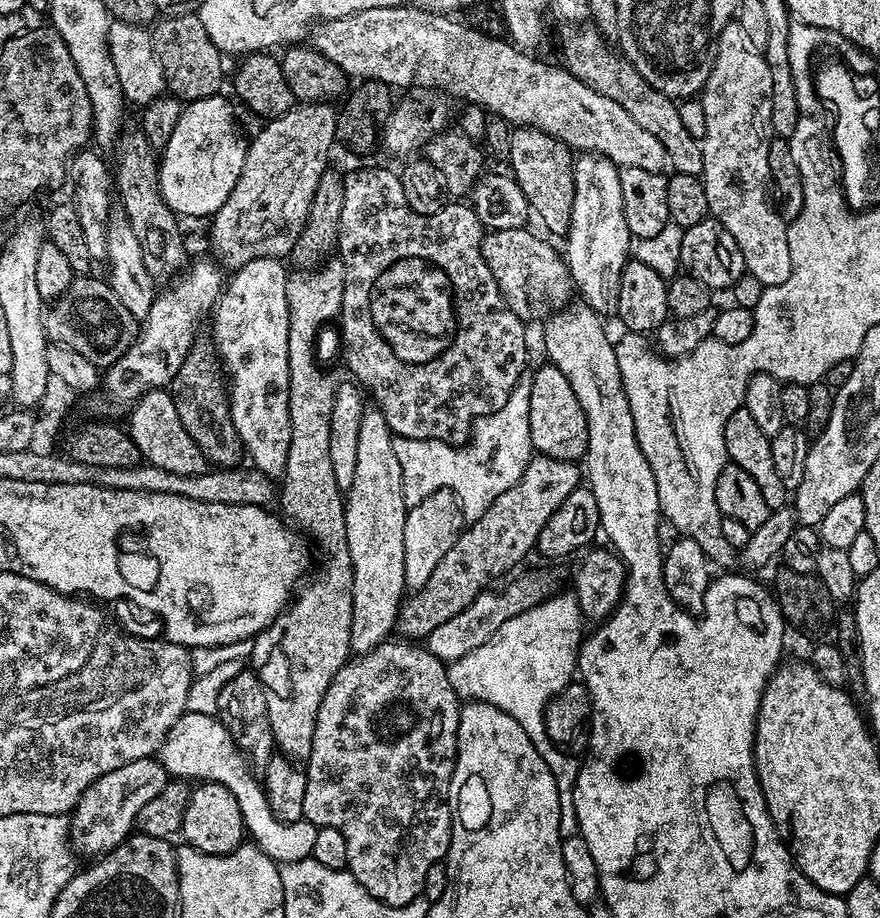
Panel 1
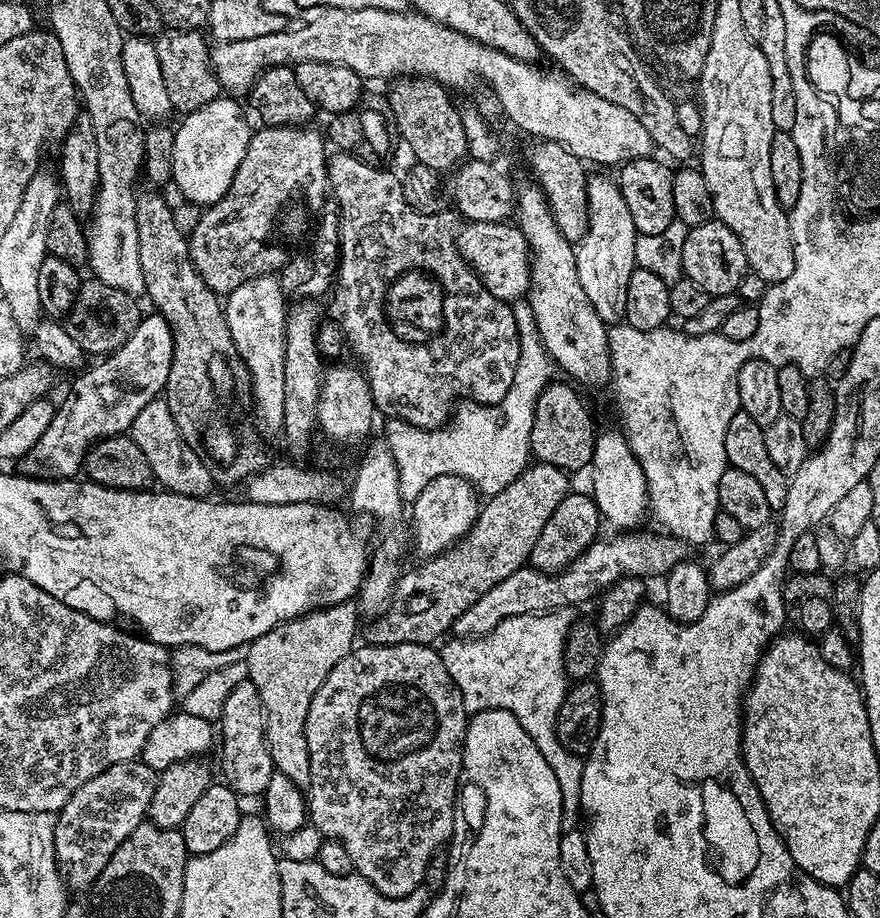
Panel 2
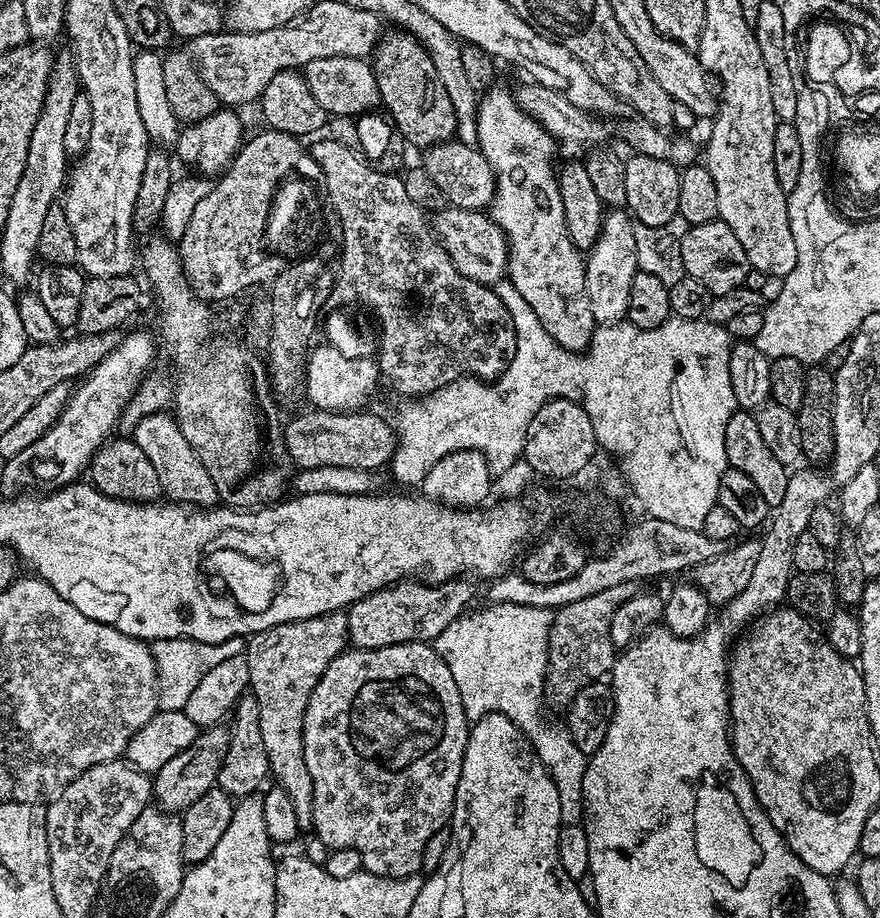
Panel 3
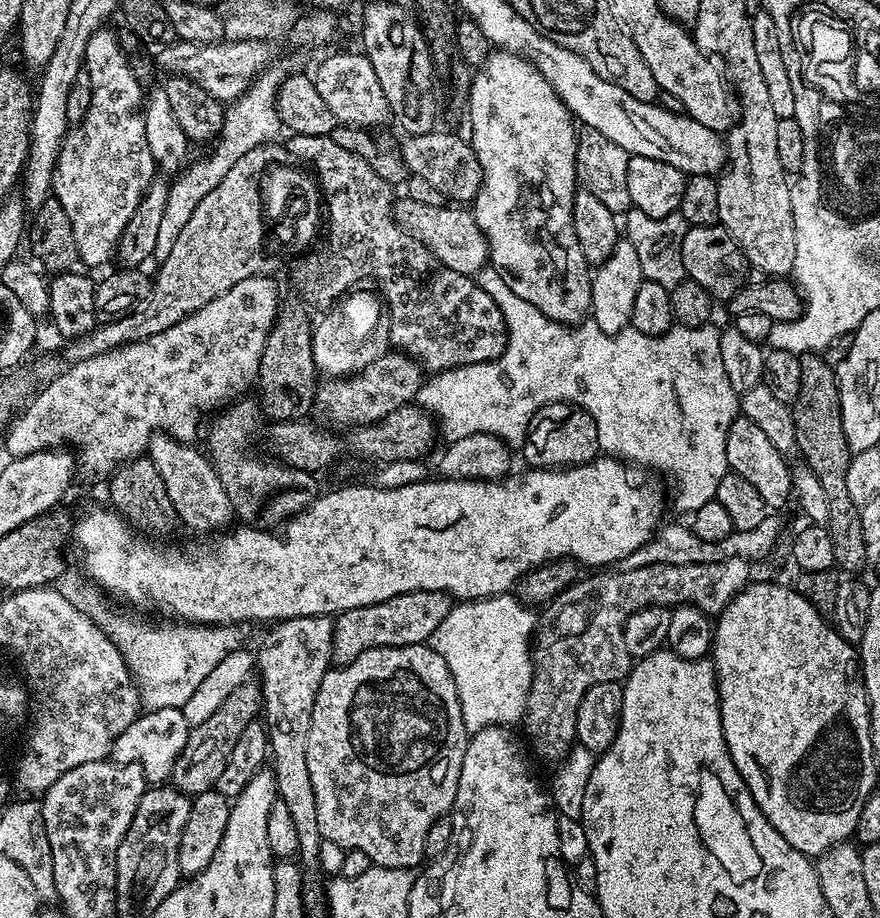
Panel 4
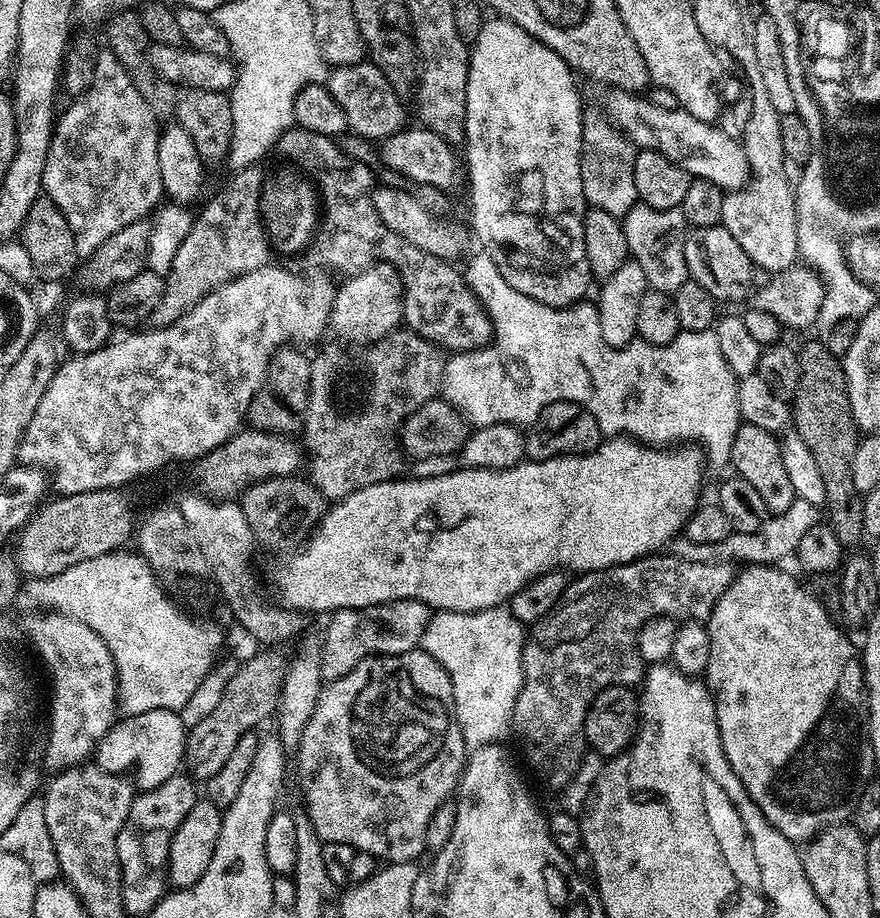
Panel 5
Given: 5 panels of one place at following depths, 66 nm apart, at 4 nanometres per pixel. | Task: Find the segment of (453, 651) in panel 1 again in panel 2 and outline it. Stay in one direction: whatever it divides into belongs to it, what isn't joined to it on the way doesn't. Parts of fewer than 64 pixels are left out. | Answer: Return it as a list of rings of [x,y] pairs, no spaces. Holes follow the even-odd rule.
[[[620,530],[612,534],[616,536],[605,535],[596,539],[566,571],[553,576],[531,566],[514,570],[510,578],[502,578],[498,586],[486,590],[486,594],[482,594],[482,598],[478,598],[478,602],[474,602],[474,606],[470,606],[470,610],[466,610],[466,614],[454,622],[451,635],[459,638],[486,636],[499,624],[515,616],[542,616],[546,612],[568,610],[573,607],[571,604],[584,604],[591,596],[599,597],[604,589],[628,576],[663,577],[671,568],[678,566],[678,562],[689,559],[689,545],[678,537],[659,531],[640,531]]]

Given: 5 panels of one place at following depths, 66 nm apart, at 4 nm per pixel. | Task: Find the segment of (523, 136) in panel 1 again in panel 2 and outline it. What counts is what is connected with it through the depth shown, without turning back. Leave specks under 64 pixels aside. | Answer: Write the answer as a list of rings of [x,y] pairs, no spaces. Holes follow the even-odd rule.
[[[536,140],[528,152],[528,168],[532,171],[535,187],[541,188],[548,203],[548,209],[554,214],[558,230],[573,246],[588,229],[588,177],[589,169],[585,161],[579,160],[566,146],[549,140]]]

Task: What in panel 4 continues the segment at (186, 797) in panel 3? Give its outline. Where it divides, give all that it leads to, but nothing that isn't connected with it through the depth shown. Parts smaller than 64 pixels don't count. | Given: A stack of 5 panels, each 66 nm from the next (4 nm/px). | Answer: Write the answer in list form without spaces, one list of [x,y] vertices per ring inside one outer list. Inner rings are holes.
[[[247,682],[238,686],[211,718],[189,731],[186,746],[172,767],[171,787],[177,788],[189,798],[213,791],[222,770],[226,770],[228,755],[230,750],[234,750],[234,742],[238,742],[238,734],[242,734],[246,726],[254,723],[261,712],[262,697],[259,683]]]

